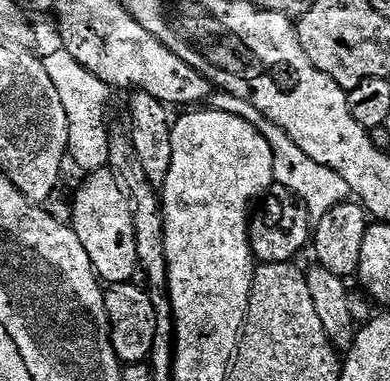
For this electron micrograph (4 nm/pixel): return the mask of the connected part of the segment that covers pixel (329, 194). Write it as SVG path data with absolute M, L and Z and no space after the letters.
M214 91L208 98L208 105L209 108L216 111L236 115L240 119L252 123L261 131L264 139L268 139L268 145L272 147L275 182L281 188L291 189L294 192L295 197L304 206L311 222L317 223L320 219L324 219L324 215L328 215L328 211L332 207L336 207L341 201L347 200L351 196L348 183L344 183L344 179L340 175L336 175L336 171L332 171L328 167L316 163L316 159L304 155L304 151L300 151L300 147L296 147L296 143L292 143L292 139L288 139L288 135L283 129L274 125L264 115L260 115L260 111L256 111L256 107L252 107L252 103L248 103L244 99L236 99L231 93Z

